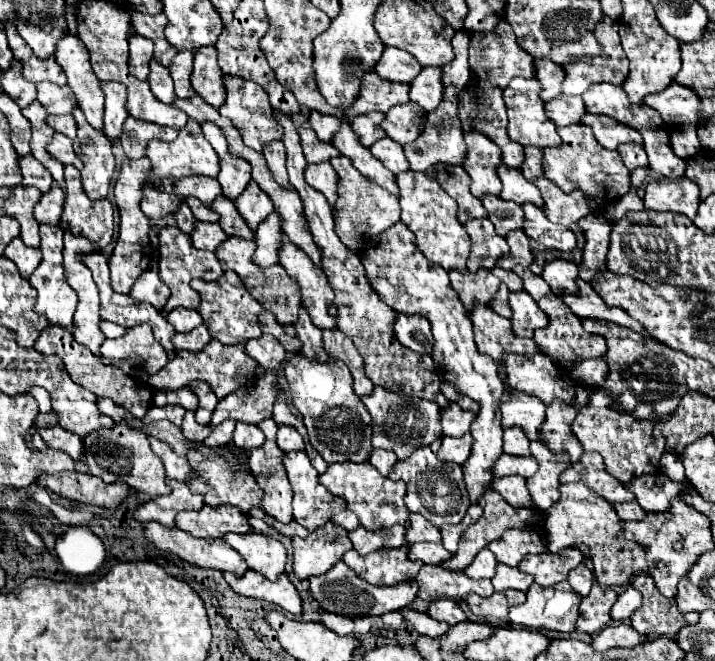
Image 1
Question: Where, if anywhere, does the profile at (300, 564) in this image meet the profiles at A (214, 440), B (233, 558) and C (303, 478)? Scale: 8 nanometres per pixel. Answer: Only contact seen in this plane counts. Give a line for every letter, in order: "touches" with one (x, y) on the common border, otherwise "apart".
A: apart
B: apart
C: touches (319, 526)

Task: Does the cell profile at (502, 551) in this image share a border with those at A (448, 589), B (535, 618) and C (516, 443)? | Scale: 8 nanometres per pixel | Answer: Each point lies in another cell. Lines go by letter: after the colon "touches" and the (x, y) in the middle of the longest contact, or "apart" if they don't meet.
A: apart
B: apart
C: apart

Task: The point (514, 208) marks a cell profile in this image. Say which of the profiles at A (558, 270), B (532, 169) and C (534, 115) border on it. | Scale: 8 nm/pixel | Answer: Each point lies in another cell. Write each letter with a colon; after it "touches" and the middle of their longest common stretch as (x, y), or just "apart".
A: apart
B: apart
C: apart

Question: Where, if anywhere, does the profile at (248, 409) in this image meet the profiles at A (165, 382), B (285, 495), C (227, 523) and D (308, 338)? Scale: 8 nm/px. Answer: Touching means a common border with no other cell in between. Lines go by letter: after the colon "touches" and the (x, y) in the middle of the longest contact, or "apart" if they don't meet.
A: touches (238, 389)
B: touches (263, 418)
C: apart
D: apart

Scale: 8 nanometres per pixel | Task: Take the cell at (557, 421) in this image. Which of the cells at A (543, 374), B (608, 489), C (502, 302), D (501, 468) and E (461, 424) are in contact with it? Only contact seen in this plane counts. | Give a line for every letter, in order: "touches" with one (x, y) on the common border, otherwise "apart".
A: touches (560, 401)
B: touches (579, 459)
C: apart
D: apart
E: apart

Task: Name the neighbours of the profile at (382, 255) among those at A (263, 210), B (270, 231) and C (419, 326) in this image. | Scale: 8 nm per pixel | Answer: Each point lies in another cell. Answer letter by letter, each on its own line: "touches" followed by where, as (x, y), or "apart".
A: apart
B: apart
C: touches (428, 322)

